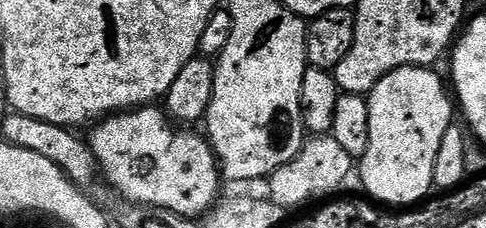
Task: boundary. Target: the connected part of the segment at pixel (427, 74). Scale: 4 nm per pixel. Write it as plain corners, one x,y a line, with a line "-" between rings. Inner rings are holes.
404,66
383,76
383,80
379,80
379,84
375,84
375,88
367,95
371,116
371,140
367,140
367,152
359,160
359,171
364,193
386,207
416,207
430,197
429,189
434,189
433,173
436,156
439,155
443,136
446,135
449,126
454,125
455,122
453,118
455,106
451,101
450,91
447,86
445,91
445,86
435,71
436,69
424,66

